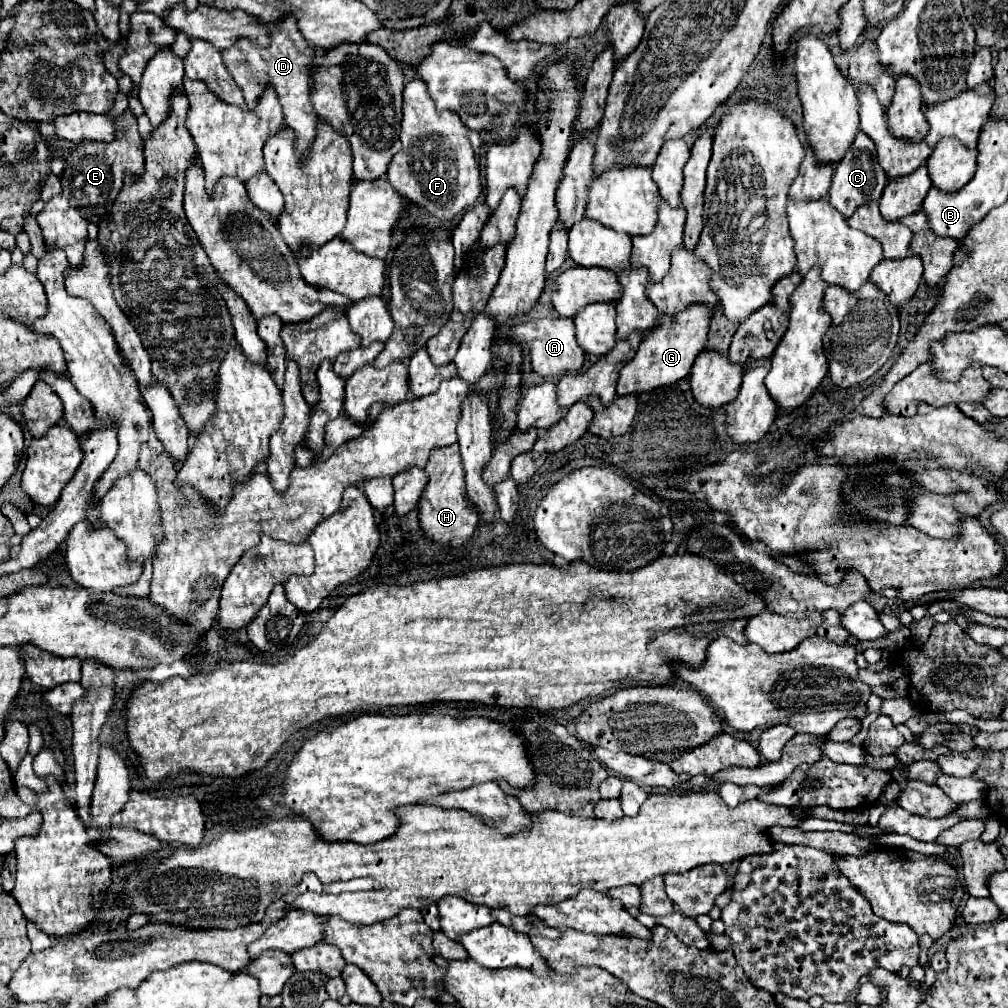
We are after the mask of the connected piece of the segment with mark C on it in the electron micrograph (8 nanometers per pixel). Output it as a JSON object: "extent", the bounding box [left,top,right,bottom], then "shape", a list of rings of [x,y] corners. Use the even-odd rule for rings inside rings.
{"extent":[828,131,888,217],"shape":[[[858,131],[852,147],[846,151],[846,155],[834,167],[834,177],[832,177],[832,187],[830,187],[828,199],[844,217],[850,217],[860,207],[860,203],[880,199],[886,183],[888,183],[888,175],[884,175],[884,169],[880,167],[880,163],[876,159],[876,147],[874,147],[872,139],[868,139],[868,135]]]}

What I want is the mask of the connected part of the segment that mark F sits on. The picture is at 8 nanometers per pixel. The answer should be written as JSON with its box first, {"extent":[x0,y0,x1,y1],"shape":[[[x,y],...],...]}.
{"extent":[388,77,482,223],"shape":[[[414,77],[404,87],[402,151],[388,167],[388,181],[406,199],[414,201],[440,221],[448,223],[468,211],[482,193],[480,183],[480,135],[468,129],[450,109],[436,109],[422,79]]]}

